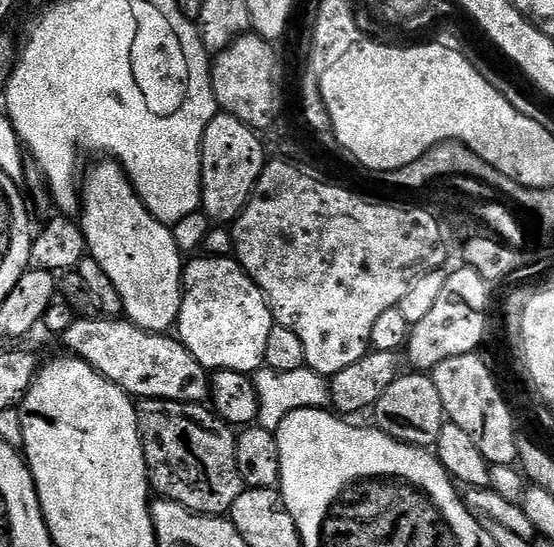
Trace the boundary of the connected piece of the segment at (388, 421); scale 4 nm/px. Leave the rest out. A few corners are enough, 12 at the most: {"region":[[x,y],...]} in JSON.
{"region":[[399,373],[373,425],[430,448],[448,421],[429,373]]}

